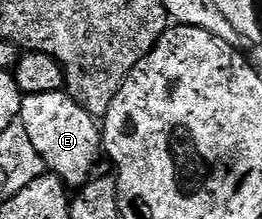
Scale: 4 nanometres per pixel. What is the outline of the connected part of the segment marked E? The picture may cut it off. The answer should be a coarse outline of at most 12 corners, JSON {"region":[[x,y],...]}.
{"region":[[69,93],[22,100],[28,141],[67,188],[95,178],[103,128]]}

